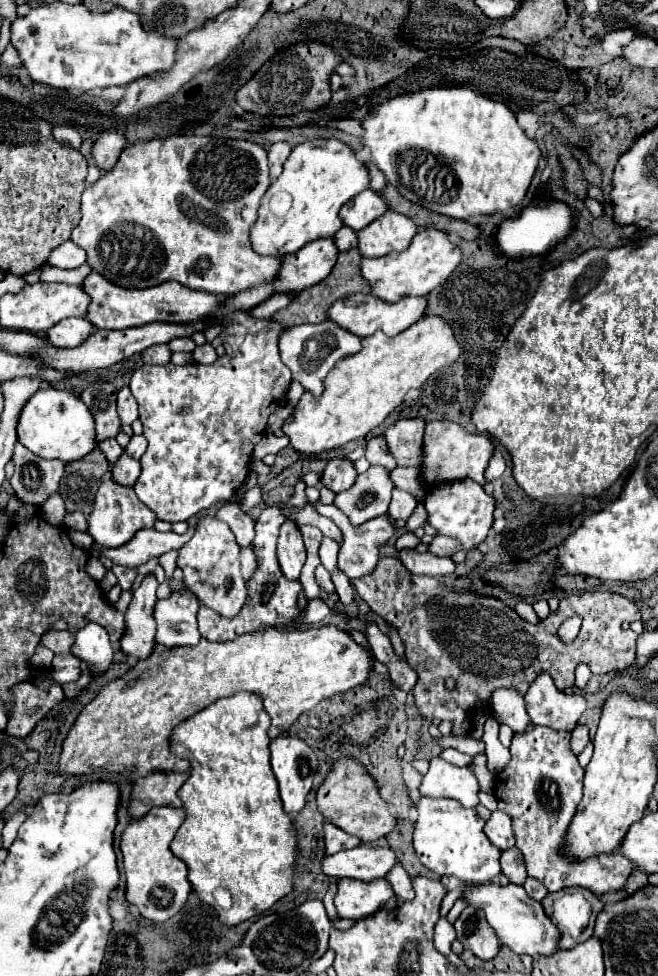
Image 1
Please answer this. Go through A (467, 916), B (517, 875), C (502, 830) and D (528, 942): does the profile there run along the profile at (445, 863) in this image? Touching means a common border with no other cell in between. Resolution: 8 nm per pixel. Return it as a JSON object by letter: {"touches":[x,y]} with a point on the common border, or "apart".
{"A":"apart","B":{"touches":[500,863]},"C":{"touches":[489,839]},"D":{"touches":[478,884]}}

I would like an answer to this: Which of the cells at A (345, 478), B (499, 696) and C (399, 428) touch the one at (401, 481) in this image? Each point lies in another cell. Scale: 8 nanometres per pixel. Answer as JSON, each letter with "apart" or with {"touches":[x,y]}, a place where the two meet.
{"A":"apart","B":"apart","C":{"touches":[407,466]}}

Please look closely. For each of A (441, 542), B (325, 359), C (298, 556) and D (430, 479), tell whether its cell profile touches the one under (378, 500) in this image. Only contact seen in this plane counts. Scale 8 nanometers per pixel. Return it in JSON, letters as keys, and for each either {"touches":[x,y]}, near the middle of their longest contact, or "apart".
{"A":"apart","B":"apart","C":"apart","D":"apart"}

